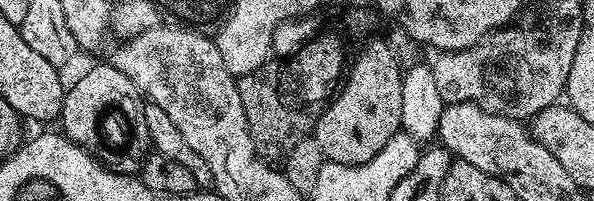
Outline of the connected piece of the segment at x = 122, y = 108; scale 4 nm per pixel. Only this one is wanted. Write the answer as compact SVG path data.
M103 61L96 67L91 67L75 84L66 88L63 97L63 107L59 111L59 119L63 127L62 134L72 139L79 147L84 147L90 151L100 163L115 169L120 165L123 155L119 151L110 151L103 144L103 139L99 136L99 122L103 119L103 114L112 107L117 114L123 118L123 123L127 126L127 131L136 139L137 142L143 143L147 139L147 115L143 112L143 103L145 99L142 94L135 88L133 81L121 73L109 61Z

